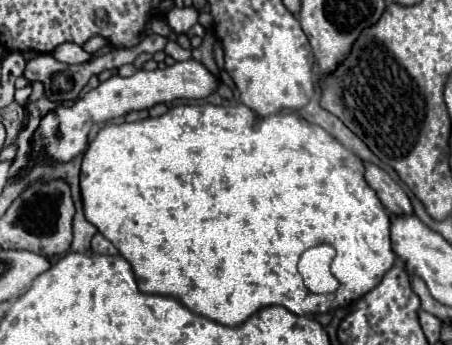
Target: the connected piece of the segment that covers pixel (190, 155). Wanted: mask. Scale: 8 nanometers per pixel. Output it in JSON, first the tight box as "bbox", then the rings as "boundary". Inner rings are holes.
{"bbox":[79,103,395,327],"boundary":[[[207,103],[207,105],[177,105],[161,117],[147,117],[135,123],[105,125],[99,129],[97,137],[87,145],[83,153],[79,187],[81,187],[81,197],[83,197],[85,219],[91,225],[95,225],[97,231],[105,235],[119,249],[119,253],[129,261],[135,273],[137,285],[143,293],[175,297],[183,305],[187,305],[193,313],[199,313],[203,317],[209,317],[229,327],[241,325],[255,311],[259,311],[261,307],[269,307],[269,305],[283,305],[295,315],[307,315],[307,313],[325,313],[331,307],[353,303],[365,293],[369,293],[373,287],[377,287],[377,283],[381,283],[383,275],[395,263],[395,253],[391,251],[391,237],[389,237],[389,215],[385,213],[375,191],[365,183],[361,159],[353,155],[347,147],[343,147],[337,139],[333,139],[325,129],[307,123],[295,113],[271,115],[255,123],[255,113],[241,103],[231,105],[231,107]],[[319,243],[329,243],[337,251],[333,259],[333,275],[339,279],[341,289],[339,293],[331,297],[311,293],[303,285],[303,279],[297,275],[297,261],[301,253]]]}

